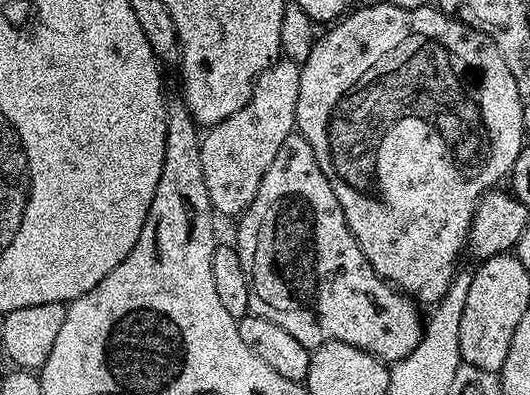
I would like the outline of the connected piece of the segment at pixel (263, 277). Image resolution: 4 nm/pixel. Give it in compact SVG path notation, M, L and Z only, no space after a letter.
M301 134L284 138L276 158L272 158L272 166L268 166L260 182L260 190L256 190L256 198L252 198L245 212L237 217L236 224L236 247L250 280L253 315L276 322L276 326L288 330L296 342L311 350L333 340L348 342L348 346L356 346L390 366L416 350L424 331L424 316L418 313L419 305L372 268L350 232L344 210L328 178L324 178L312 146Z

